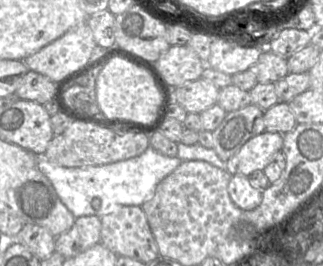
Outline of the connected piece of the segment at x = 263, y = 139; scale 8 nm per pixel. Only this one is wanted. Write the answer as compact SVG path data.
M267 132L249 139L240 150L226 162L230 175L249 176L255 171L264 170L274 155L282 150L283 135Z

